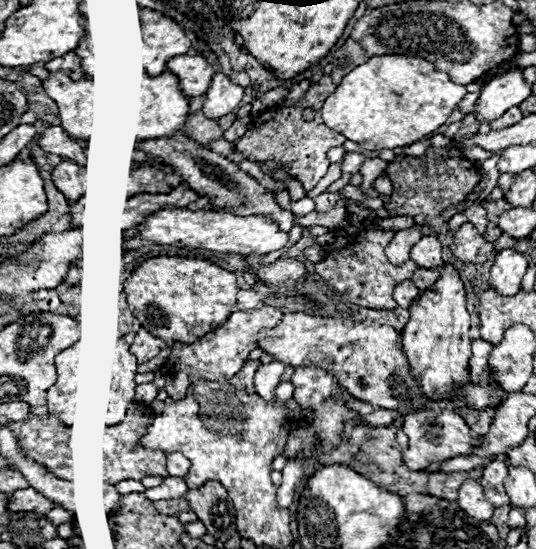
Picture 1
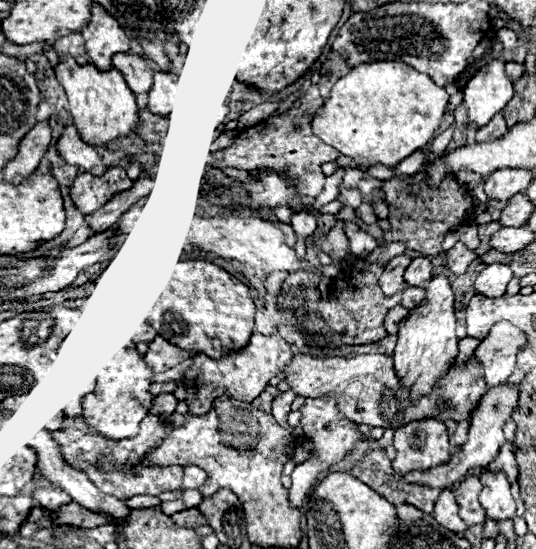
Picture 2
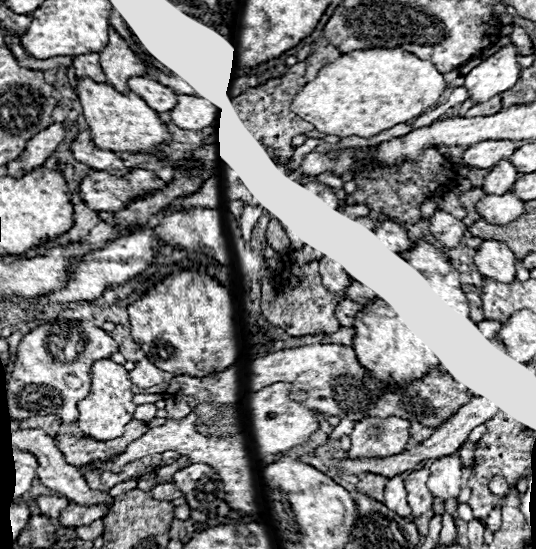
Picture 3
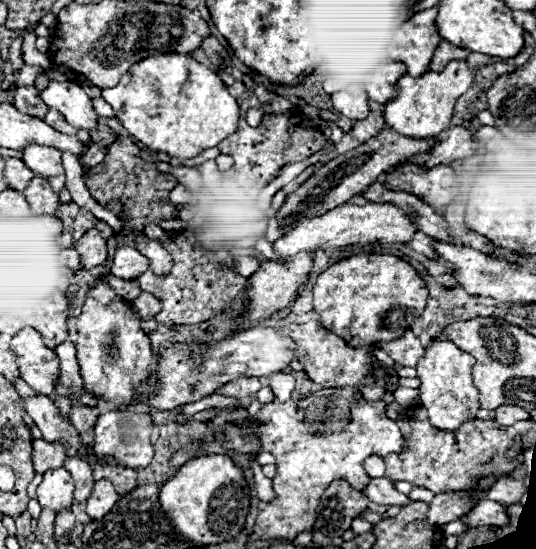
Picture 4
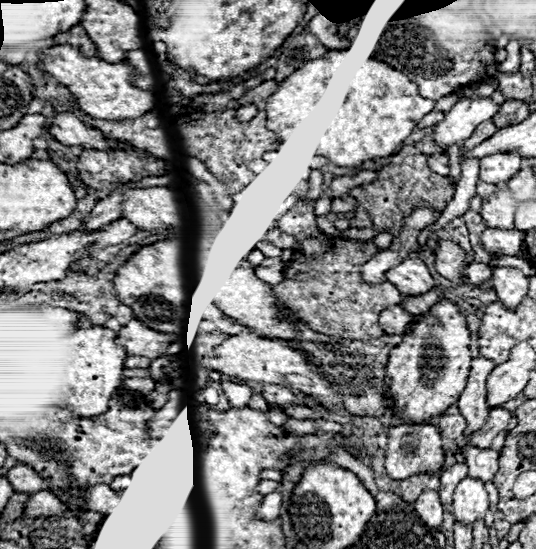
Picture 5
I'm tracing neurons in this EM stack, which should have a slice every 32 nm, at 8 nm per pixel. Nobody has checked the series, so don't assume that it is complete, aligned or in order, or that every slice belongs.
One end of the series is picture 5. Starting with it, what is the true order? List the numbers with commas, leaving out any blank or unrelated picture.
5, 4, 1, 2, 3

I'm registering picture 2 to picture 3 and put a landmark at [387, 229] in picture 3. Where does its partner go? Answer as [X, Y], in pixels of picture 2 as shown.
[416, 264]

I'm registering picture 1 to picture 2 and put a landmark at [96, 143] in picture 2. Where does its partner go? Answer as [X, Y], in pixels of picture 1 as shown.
[84, 141]

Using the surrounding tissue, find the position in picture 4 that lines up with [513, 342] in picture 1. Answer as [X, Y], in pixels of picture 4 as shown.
[32, 344]

